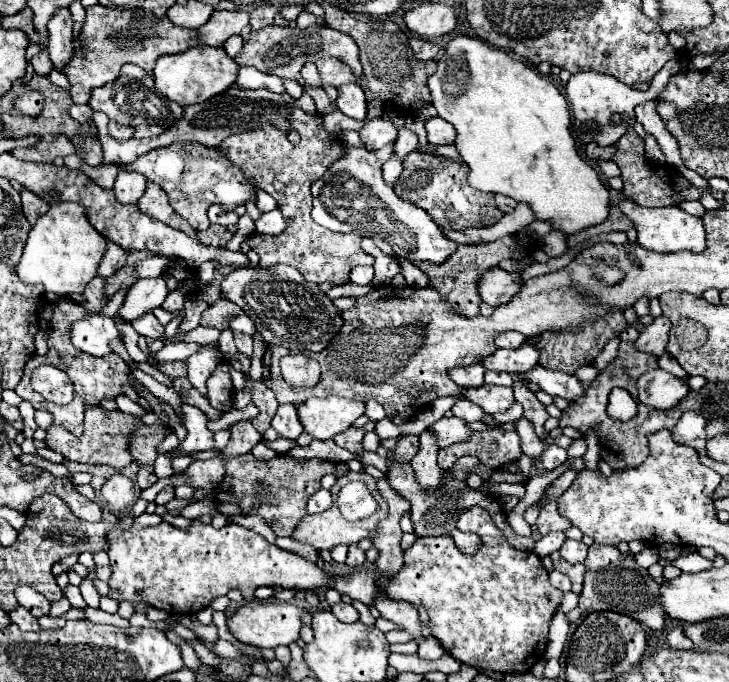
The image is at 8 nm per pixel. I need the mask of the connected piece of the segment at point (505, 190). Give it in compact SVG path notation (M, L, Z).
M458 36L446 46L444 58L438 62L438 70L428 80L432 92L432 104L438 116L450 122L458 136L456 148L462 160L470 166L468 182L472 188L492 194L506 194L518 202L528 202L538 220L550 220L554 228L564 234L576 234L586 226L600 224L608 216L608 190L598 172L588 166L574 146L570 134L570 112L566 98L556 86L536 68L514 60L508 52L492 48L476 38Z

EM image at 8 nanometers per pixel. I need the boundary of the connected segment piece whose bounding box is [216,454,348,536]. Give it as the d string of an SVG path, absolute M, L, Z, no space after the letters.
M242 454L226 460L226 474L216 488L216 502L220 504L236 504L242 508L242 514L258 514L266 520L266 524L274 530L276 536L290 536L300 518L306 516L308 498L320 490L320 478L324 474L340 476L348 472L344 462L330 460L296 460L288 456L276 456L272 460L258 460L252 454Z

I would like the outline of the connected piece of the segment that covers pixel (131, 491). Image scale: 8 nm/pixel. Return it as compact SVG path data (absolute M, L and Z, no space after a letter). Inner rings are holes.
M116 474L110 480L106 480L106 484L102 486L100 492L102 492L104 504L116 512L130 510L134 506L134 502L138 500L134 482L122 474Z

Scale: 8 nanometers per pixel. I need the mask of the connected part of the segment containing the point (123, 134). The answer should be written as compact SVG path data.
M110 120L110 122L108 122L108 132L110 132L110 136L116 138L116 140L130 140L132 134L134 134L134 128L124 126L124 124L116 122L116 120Z

